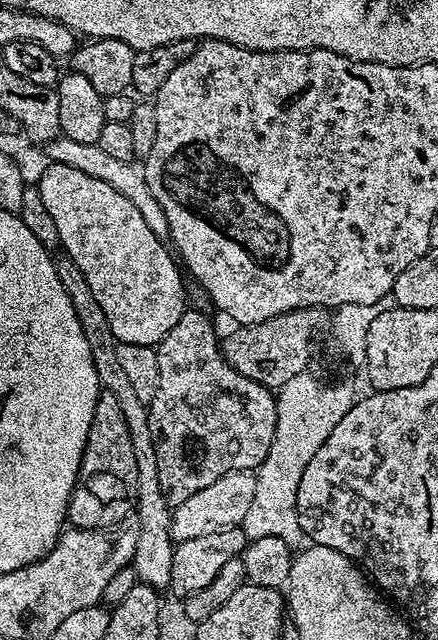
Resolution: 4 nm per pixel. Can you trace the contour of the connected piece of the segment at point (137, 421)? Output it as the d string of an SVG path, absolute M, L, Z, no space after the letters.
M62 257L57 260L56 272L62 285L70 293L70 299L74 301L74 311L78 313L82 331L86 333L92 353L91 358L94 361L94 367L98 369L101 388L114 393L114 397L118 397L118 403L122 405L123 416L126 417L126 423L132 433L134 459L138 465L136 498L138 500L140 536L138 537L138 549L134 553L131 566L136 570L137 580L145 583L147 587L167 588L172 582L176 553L171 532L173 508L166 501L166 497L162 493L162 485L158 481L156 441L152 437L147 406L142 401L138 401L137 391L133 388L132 382L126 378L122 364L118 361L118 349L116 348L118 341L110 329L110 321L106 321L106 313L102 313L102 305L98 305L90 285L86 285L86 277L82 277L82 269L78 269L78 265L74 265L71 259Z

